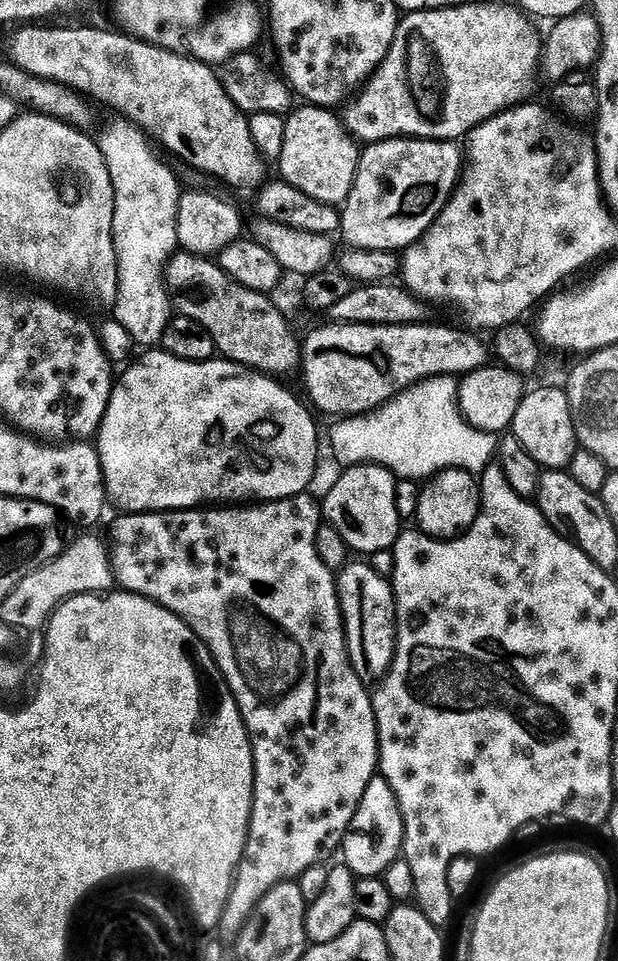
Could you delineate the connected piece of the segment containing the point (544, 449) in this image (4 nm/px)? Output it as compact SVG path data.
M563 387L536 388L533 392L531 389L520 401L510 432L522 442L522 446L526 446L526 450L530 450L530 458L534 458L541 469L567 469L578 447L567 391Z

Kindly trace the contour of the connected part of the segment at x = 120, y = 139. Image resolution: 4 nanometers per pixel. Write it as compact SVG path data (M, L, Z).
M117 120L98 136L102 158L110 170L114 186L114 246L118 262L118 298L114 305L116 320L124 327L124 332L136 344L159 345L168 321L174 315L172 299L168 297L168 287L164 284L164 268L169 258L178 251L178 206L182 185L176 181L172 168L151 148L149 137L130 120Z

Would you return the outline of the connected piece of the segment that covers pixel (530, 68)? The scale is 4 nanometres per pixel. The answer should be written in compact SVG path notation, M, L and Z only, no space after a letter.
M460 2L454 8L407 13L401 19L386 58L358 94L347 101L342 113L344 129L364 146L402 138L463 141L478 125L531 97L528 95L532 92L532 79L538 76L542 64L542 36L531 22L519 7L511 8L508 4Z

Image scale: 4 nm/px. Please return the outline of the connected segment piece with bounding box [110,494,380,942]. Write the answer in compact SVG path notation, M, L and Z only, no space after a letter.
M301 494L299 496L291 496L285 500L270 500L267 502L256 502L251 506L201 506L199 508L185 508L179 512L138 512L135 514L120 514L117 515L117 520L112 524L112 540L110 539L110 555L112 558L112 575L115 583L119 585L123 591L133 592L136 596L145 596L147 600L152 600L156 604L160 604L166 610L170 610L178 618L182 618L182 622L186 622L186 626L190 626L190 630L194 630L194 634L201 640L210 650L210 654L214 658L214 662L218 666L218 670L224 676L224 680L228 683L228 688L232 692L232 697L238 702L238 710L244 719L244 725L248 727L248 736L252 740L252 757L254 758L254 798L252 799L252 817L248 823L248 841L244 847L244 856L240 860L239 866L236 867L236 881L232 884L232 889L228 895L228 901L224 907L224 913L218 925L218 932L228 939L228 942L235 941L239 936L240 931L246 926L246 922L250 918L250 914L258 906L267 892L270 891L275 884L280 884L283 880L295 881L302 875L310 866L315 864L324 864L327 861L327 856L332 851L339 849L344 843L344 835L346 830L351 828L352 819L358 810L358 802L362 802L362 794L366 794L366 786L370 786L370 782L378 775L378 765L380 762L380 743L378 742L378 730L376 729L376 715L374 714L374 706L372 705L372 696L367 692L365 681L358 678L358 674L354 670L354 666L348 657L348 643L344 637L344 615L340 609L340 592L336 589L337 577L334 575L333 569L326 566L326 562L322 562L322 558L318 558L318 550L316 549L316 535L322 526L322 508L312 497L312 494Z

